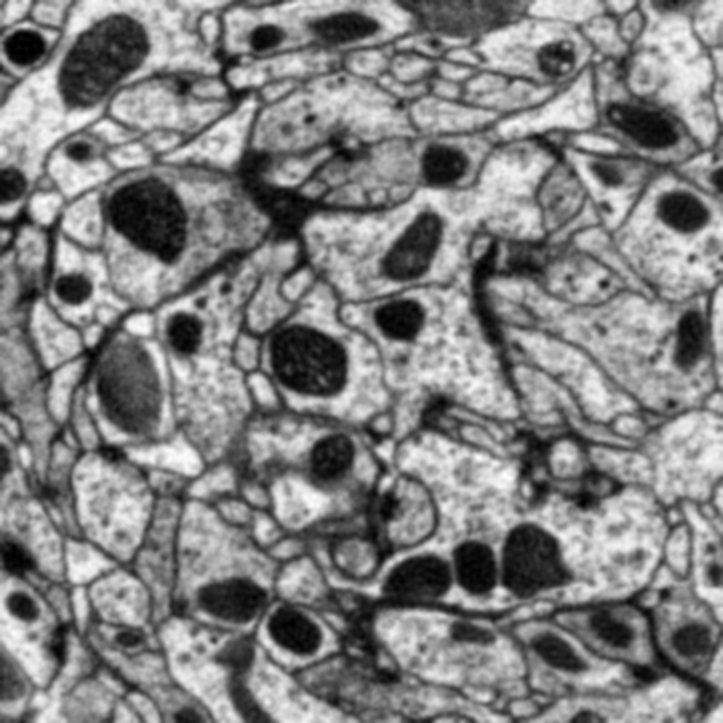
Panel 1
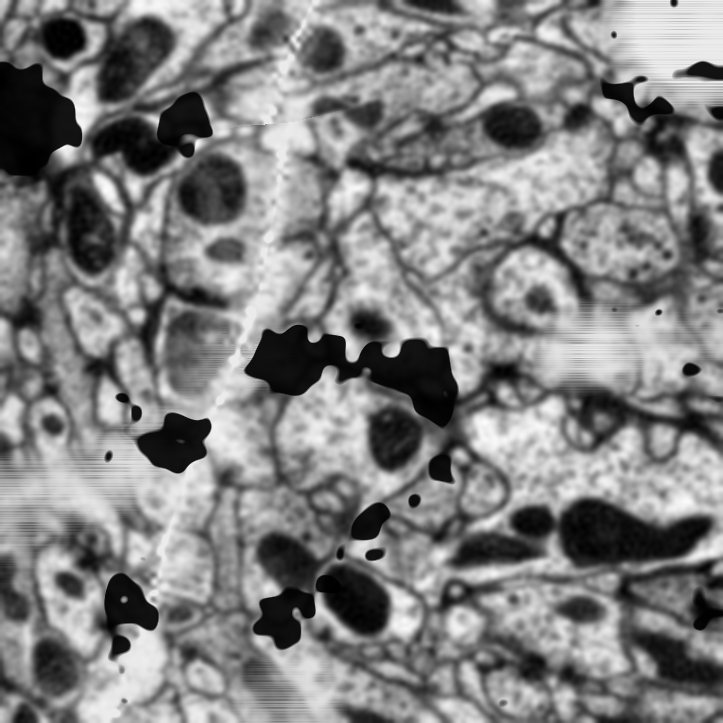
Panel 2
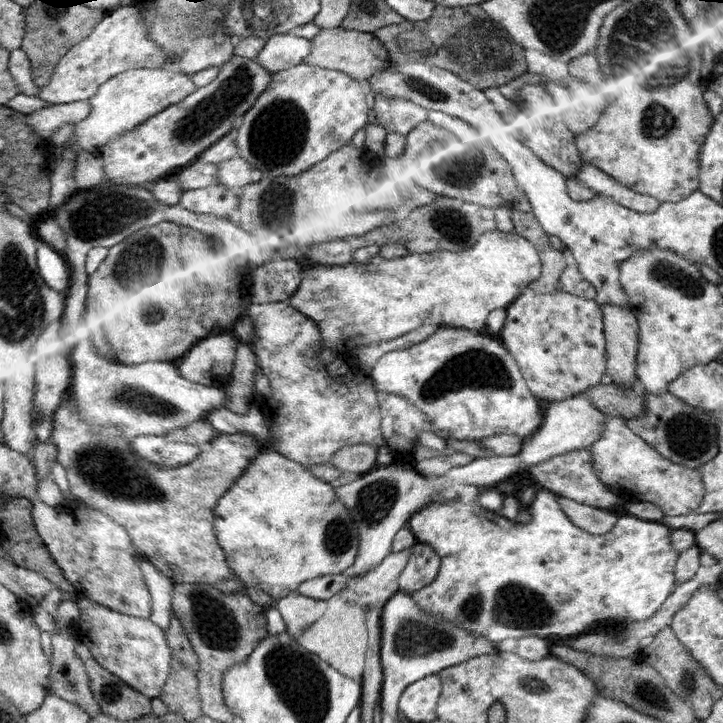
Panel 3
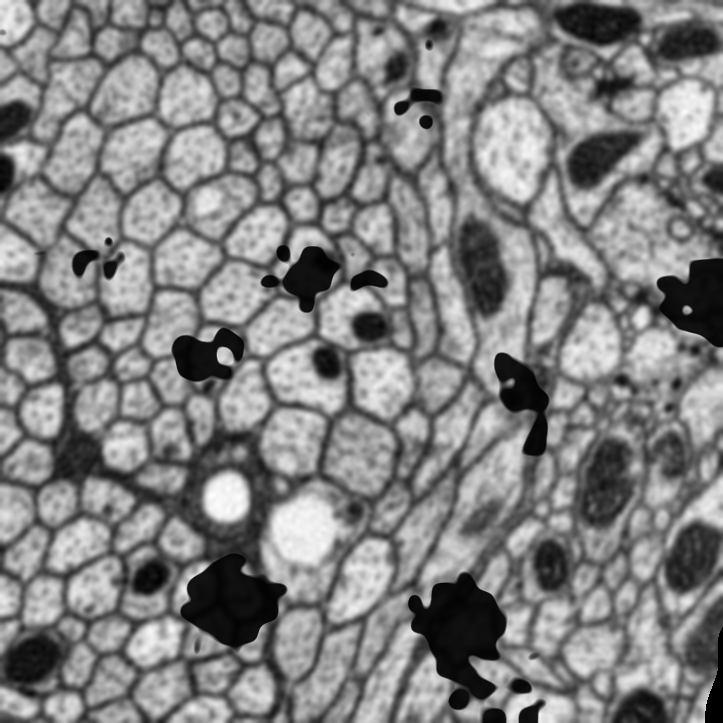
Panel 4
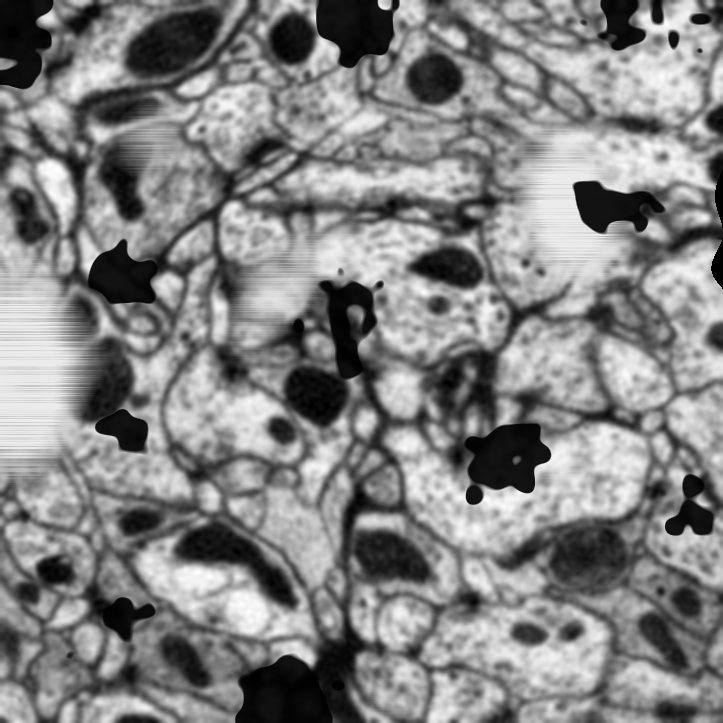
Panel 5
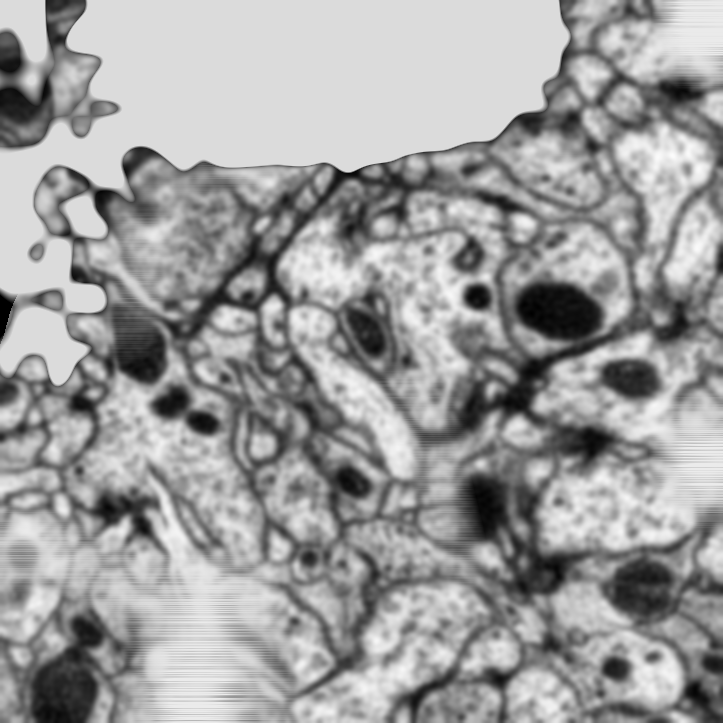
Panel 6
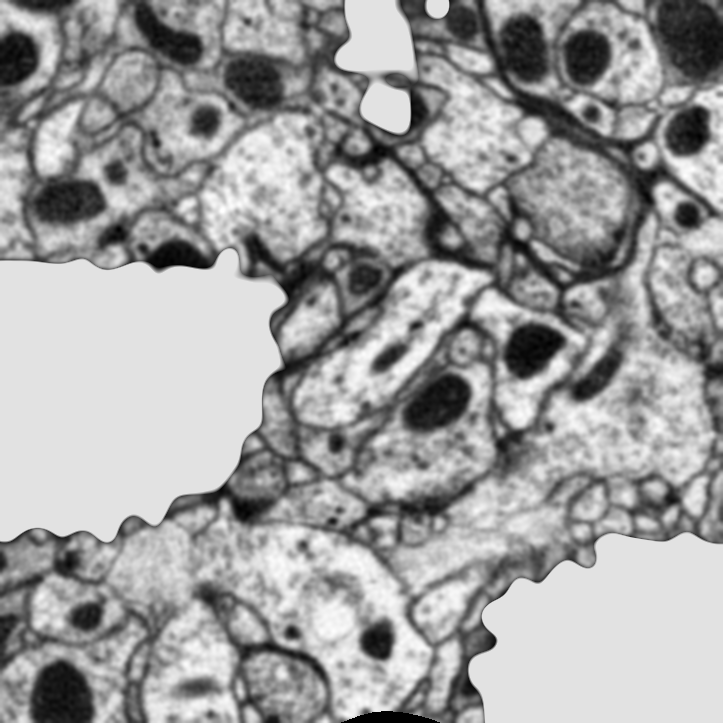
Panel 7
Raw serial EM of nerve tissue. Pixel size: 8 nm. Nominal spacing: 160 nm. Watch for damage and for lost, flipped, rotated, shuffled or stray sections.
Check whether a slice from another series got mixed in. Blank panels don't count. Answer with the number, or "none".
4

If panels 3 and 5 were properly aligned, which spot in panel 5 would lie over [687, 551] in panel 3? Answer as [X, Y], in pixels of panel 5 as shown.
[649, 454]

